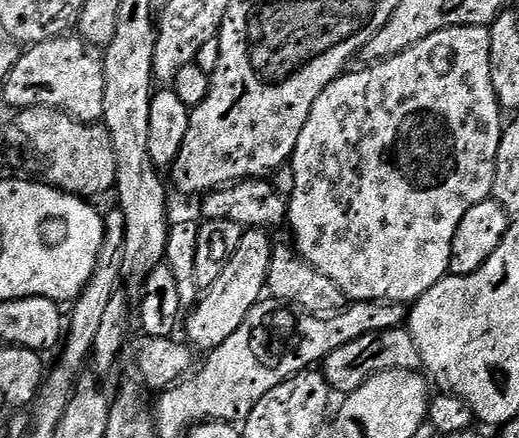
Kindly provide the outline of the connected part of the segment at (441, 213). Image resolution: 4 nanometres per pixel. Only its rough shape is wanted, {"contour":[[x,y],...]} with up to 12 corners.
{"contour":[[484,25],[346,71],[291,158],[296,252],[419,300],[490,200]]}

